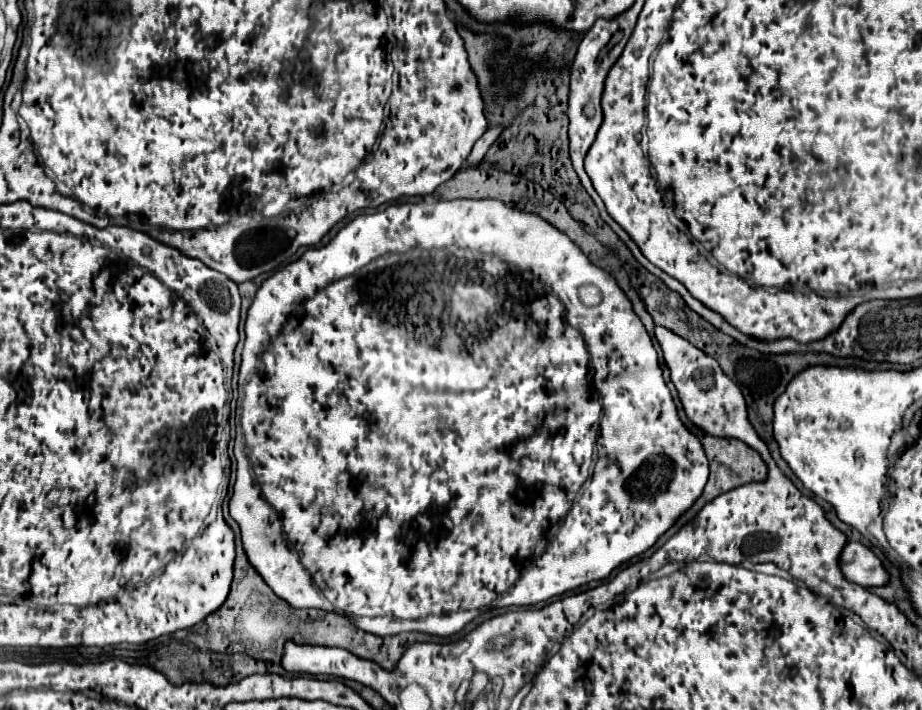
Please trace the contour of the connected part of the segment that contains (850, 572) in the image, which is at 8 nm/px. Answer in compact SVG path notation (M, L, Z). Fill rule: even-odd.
M847 543L841 553L841 569L849 581L863 587L881 587L889 583L889 573L881 559L861 543Z

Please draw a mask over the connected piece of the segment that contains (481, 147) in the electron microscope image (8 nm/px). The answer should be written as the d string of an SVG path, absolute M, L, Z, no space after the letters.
M502 126L488 128L481 138L475 143L473 149L467 158L471 166L476 166L484 158L490 146L499 138L503 131Z

